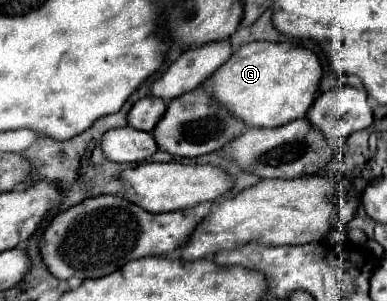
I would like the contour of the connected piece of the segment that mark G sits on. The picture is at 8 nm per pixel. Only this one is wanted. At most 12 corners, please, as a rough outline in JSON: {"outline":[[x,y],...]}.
{"outline":[[246,43],[202,85],[248,127],[306,117],[318,57]]}

